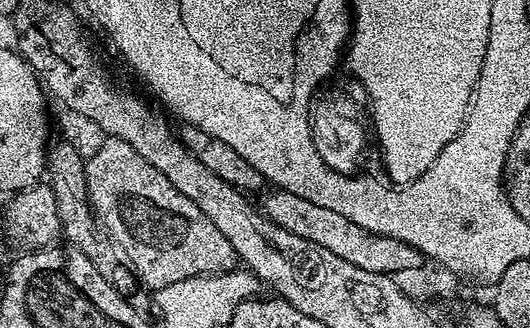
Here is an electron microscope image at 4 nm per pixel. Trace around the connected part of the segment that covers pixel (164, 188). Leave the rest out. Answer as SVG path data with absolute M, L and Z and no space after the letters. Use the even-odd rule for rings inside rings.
M114 136L102 141L85 161L89 203L106 237L121 247L134 277L142 280L146 289L166 288L187 278L215 276L238 267L231 242L187 194L179 194L171 186L167 174L159 174L127 142Z

